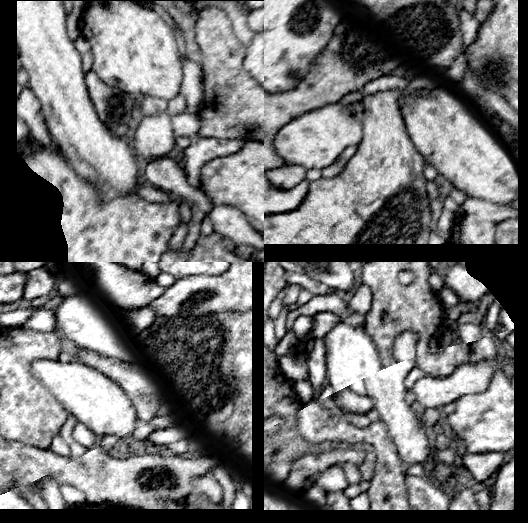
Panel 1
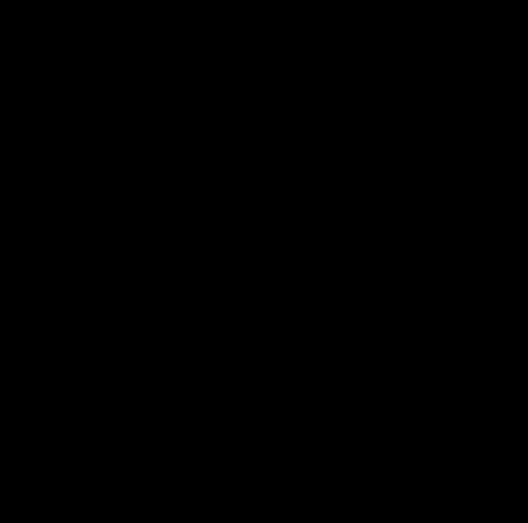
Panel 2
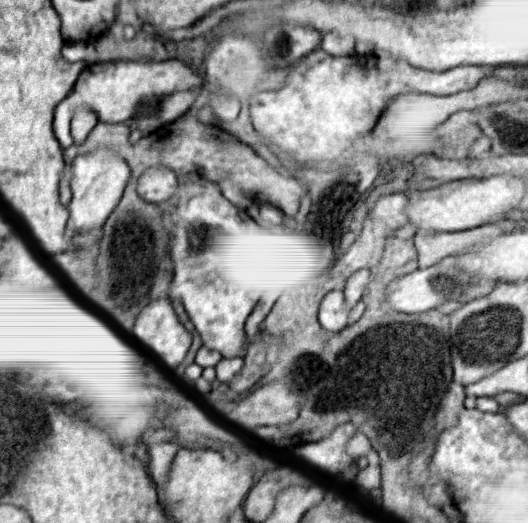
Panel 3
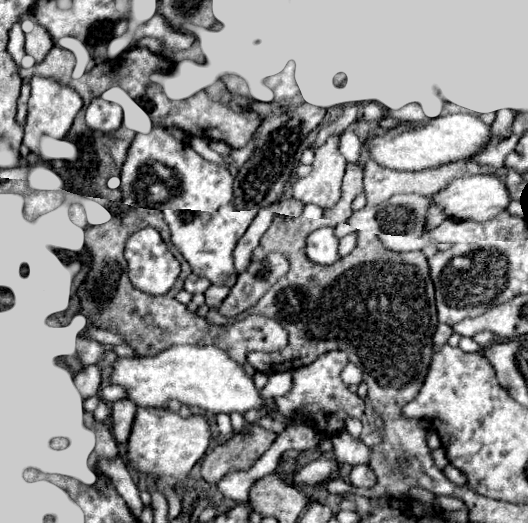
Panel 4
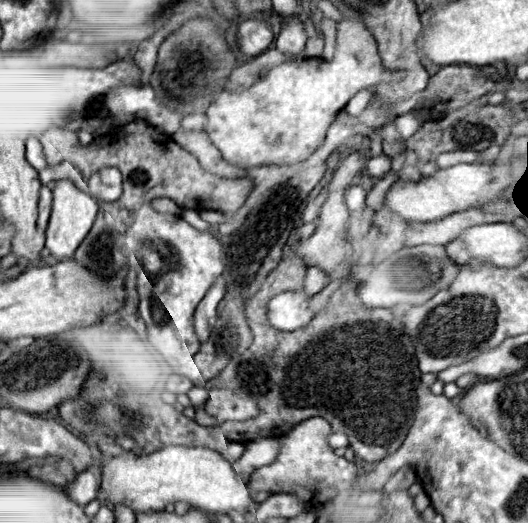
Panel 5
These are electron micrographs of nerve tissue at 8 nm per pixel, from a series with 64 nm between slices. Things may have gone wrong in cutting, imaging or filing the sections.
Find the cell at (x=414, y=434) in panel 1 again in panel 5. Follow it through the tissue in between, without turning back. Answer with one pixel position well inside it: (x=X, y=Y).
(x=144, y=484)

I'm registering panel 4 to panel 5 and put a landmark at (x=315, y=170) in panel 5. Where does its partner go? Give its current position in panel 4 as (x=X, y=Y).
(x=313, y=112)

